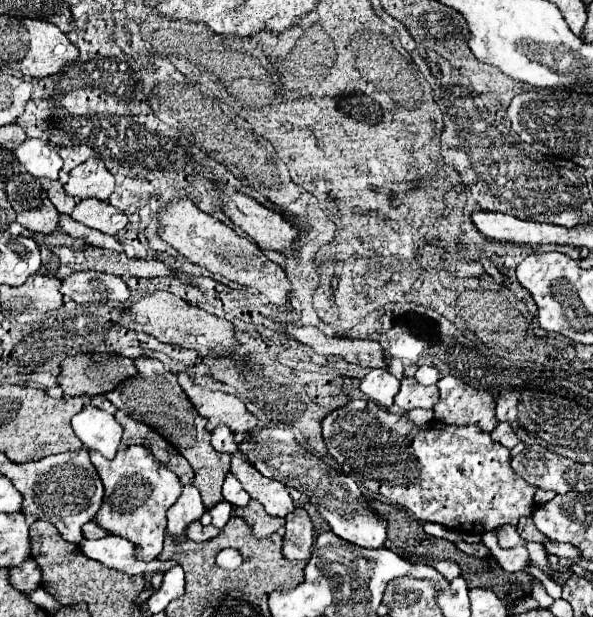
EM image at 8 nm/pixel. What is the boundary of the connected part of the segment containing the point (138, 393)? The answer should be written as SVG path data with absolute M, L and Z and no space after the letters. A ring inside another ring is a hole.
M135 358L135 366L137 366L139 374L121 382L117 388L107 392L105 398L115 408L125 410L131 418L147 422L147 426L157 430L165 440L169 440L175 446L175 450L181 456L187 458L187 462L191 464L191 468L195 472L193 486L201 492L205 508L211 510L215 504L223 502L221 486L225 482L225 476L229 474L229 460L231 460L229 454L221 454L221 452L213 450L213 446L209 442L211 434L205 430L207 422L205 422L205 418L201 418L197 414L197 410L189 402L187 394L181 390L175 374L167 372L165 366L153 358Z

